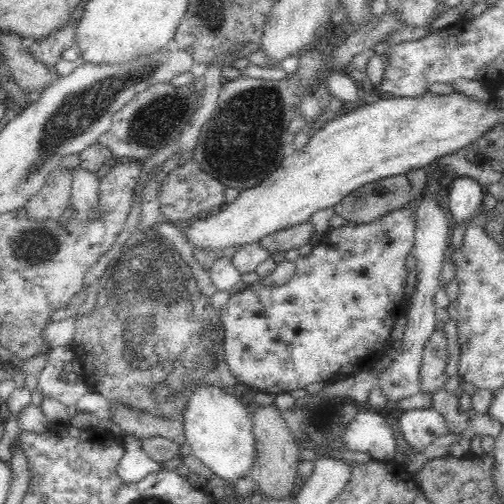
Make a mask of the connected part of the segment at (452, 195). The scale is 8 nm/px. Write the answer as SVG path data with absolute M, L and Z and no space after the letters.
M458 177L452 182L448 192L449 210L452 222L449 223L450 233L457 225L466 224L483 200L482 187L476 179Z

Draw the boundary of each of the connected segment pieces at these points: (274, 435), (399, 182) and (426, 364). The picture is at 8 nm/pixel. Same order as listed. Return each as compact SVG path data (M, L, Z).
M276 406L251 407L250 419L253 423L253 435L256 439L255 467L249 477L258 484L259 490L268 499L280 499L293 495L299 481L296 475L298 462L301 461L300 451L295 438L289 431L286 421Z
M400 174L365 184L347 194L332 211L350 223L368 223L400 209L410 200L416 200L416 196L406 175Z
M441 326L437 327L425 341L419 368L422 392L434 392L442 389L447 380L444 368L448 364L448 338Z

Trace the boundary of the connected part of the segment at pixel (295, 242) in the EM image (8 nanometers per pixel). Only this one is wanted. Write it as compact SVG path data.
M306 221L265 236L259 240L259 243L262 247L268 249L268 253L272 254L276 251L297 249L299 246L307 244L314 234L314 225L310 221Z

